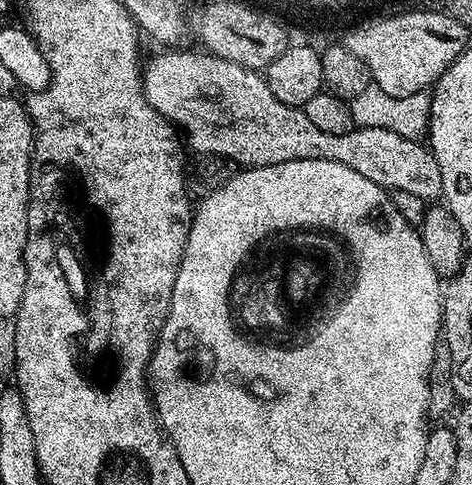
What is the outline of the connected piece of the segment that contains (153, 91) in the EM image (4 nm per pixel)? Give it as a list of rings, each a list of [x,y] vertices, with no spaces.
[[[189,48],[170,49],[161,53],[165,54],[144,67],[145,98],[163,117],[179,128],[187,139],[190,151],[198,150],[201,156],[223,158],[241,168],[283,164],[291,160],[335,160],[339,164],[347,164],[347,168],[355,168],[359,176],[375,180],[375,184],[390,192],[411,192],[411,196],[426,200],[442,197],[441,166],[428,145],[418,139],[399,136],[399,132],[374,126],[357,126],[351,132],[342,134],[322,132],[320,128],[315,128],[315,124],[311,124],[311,120],[307,120],[304,109],[275,100],[271,88],[256,70],[216,58],[210,52],[192,54]]]

